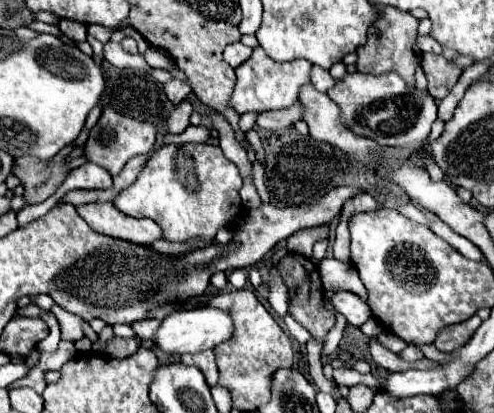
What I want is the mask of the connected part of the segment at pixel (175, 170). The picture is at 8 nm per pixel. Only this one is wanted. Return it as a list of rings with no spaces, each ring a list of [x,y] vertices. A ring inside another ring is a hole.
[[[187,143],[187,145],[163,145],[159,151],[149,157],[143,165],[141,173],[137,175],[135,183],[123,189],[115,199],[113,205],[129,215],[129,217],[149,217],[163,229],[163,239],[167,241],[191,241],[197,237],[205,237],[205,241],[213,239],[219,227],[229,225],[241,211],[241,175],[235,163],[225,159],[223,151],[217,145],[209,143]]]

